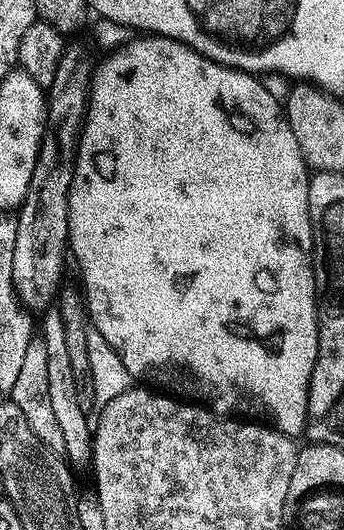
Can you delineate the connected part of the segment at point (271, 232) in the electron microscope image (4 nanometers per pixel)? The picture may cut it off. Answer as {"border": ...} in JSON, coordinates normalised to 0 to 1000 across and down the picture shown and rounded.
{"border":[[[424,64],[419,70],[392,70],[366,89],[308,102],[305,113],[291,113],[270,143],[270,168],[259,175],[259,206],[247,215],[247,240],[235,245],[235,264],[224,275],[224,309],[218,334],[206,342],[201,366],[201,462],[198,472],[224,487],[224,504],[235,509],[235,534],[247,585],[262,611],[299,628],[311,651],[346,666],[346,681],[369,689],[378,709],[424,708],[433,715],[459,715],[483,740],[515,749],[535,749],[573,764],[593,764],[625,783],[645,787],[759,787],[747,783],[782,781],[791,804],[843,825],[872,823],[887,809],[887,796],[898,792],[898,728],[904,704],[916,696],[922,660],[927,658],[927,621],[922,619],[922,532],[910,521],[910,426],[898,408],[898,340],[904,317],[890,311],[881,289],[869,281],[869,266],[858,266],[858,251],[846,251],[846,236],[828,219],[820,189],[788,183],[776,168],[765,168],[756,147],[721,134],[692,134],[683,126],[651,126],[645,119],[613,115],[555,92],[541,81],[517,74],[488,74],[480,66]]]}

